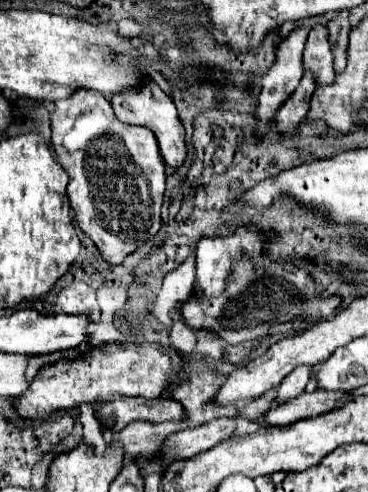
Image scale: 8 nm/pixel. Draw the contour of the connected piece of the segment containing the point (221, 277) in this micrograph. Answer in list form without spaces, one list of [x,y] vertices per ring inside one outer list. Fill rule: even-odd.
[[[254,223],[238,225],[230,237],[202,237],[196,245],[196,287],[194,295],[180,307],[182,321],[192,329],[204,329],[218,337],[222,337],[230,345],[238,345],[240,337],[260,339],[268,335],[268,329],[276,323],[290,323],[296,319],[328,319],[342,303],[340,297],[322,297],[320,293],[310,289],[298,289],[292,281],[282,281],[282,275],[268,275],[268,271],[252,271],[252,259],[262,259],[268,253],[268,243],[276,237],[276,231],[266,227],[260,229]]]

